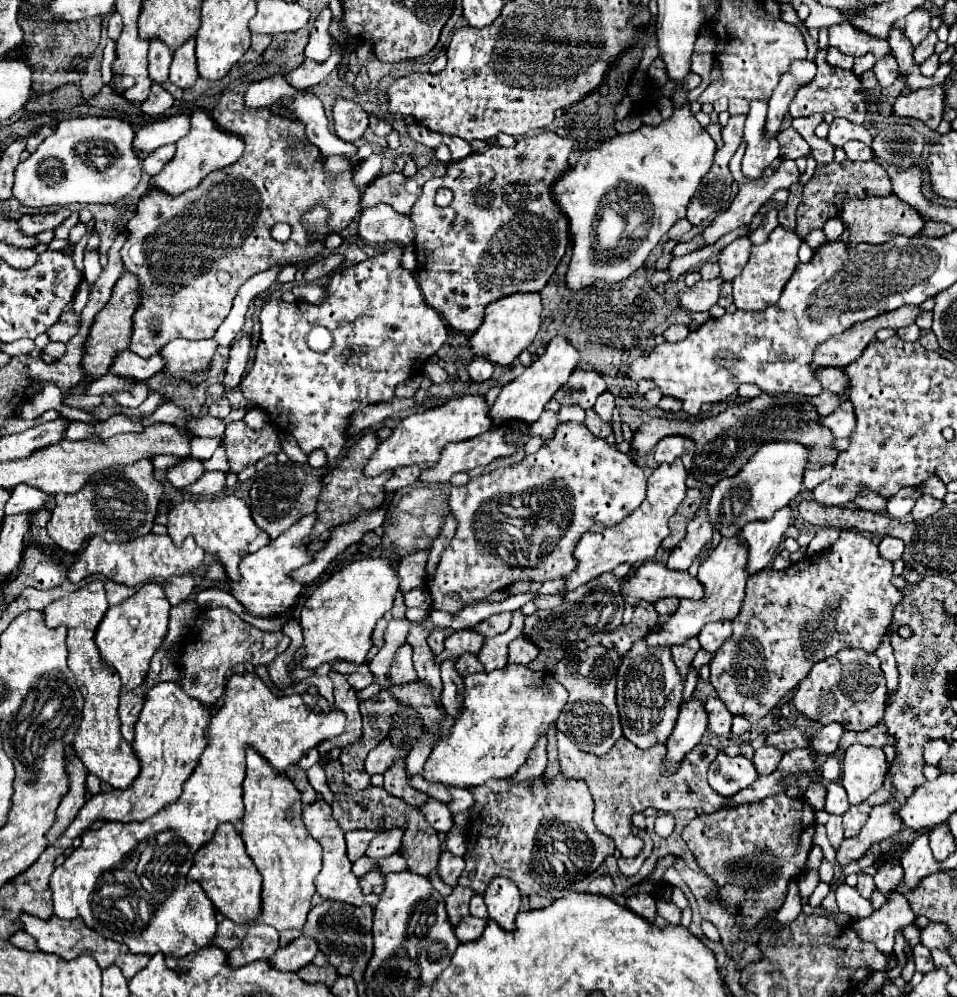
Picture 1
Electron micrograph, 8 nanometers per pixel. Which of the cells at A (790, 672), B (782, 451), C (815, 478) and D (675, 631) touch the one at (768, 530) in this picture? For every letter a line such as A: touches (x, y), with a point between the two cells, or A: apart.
A: touches (758, 572)
B: touches (761, 520)
C: apart
D: touches (746, 555)

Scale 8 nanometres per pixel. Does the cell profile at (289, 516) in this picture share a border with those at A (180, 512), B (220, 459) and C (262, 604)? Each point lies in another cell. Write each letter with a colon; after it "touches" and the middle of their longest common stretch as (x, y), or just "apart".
A: touches (256, 524)
B: apart
C: touches (291, 526)

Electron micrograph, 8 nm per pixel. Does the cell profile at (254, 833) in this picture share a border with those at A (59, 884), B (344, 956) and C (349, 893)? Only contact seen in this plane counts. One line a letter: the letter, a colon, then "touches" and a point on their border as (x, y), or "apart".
A: touches (245, 771)
B: touches (306, 918)
C: touches (317, 842)

